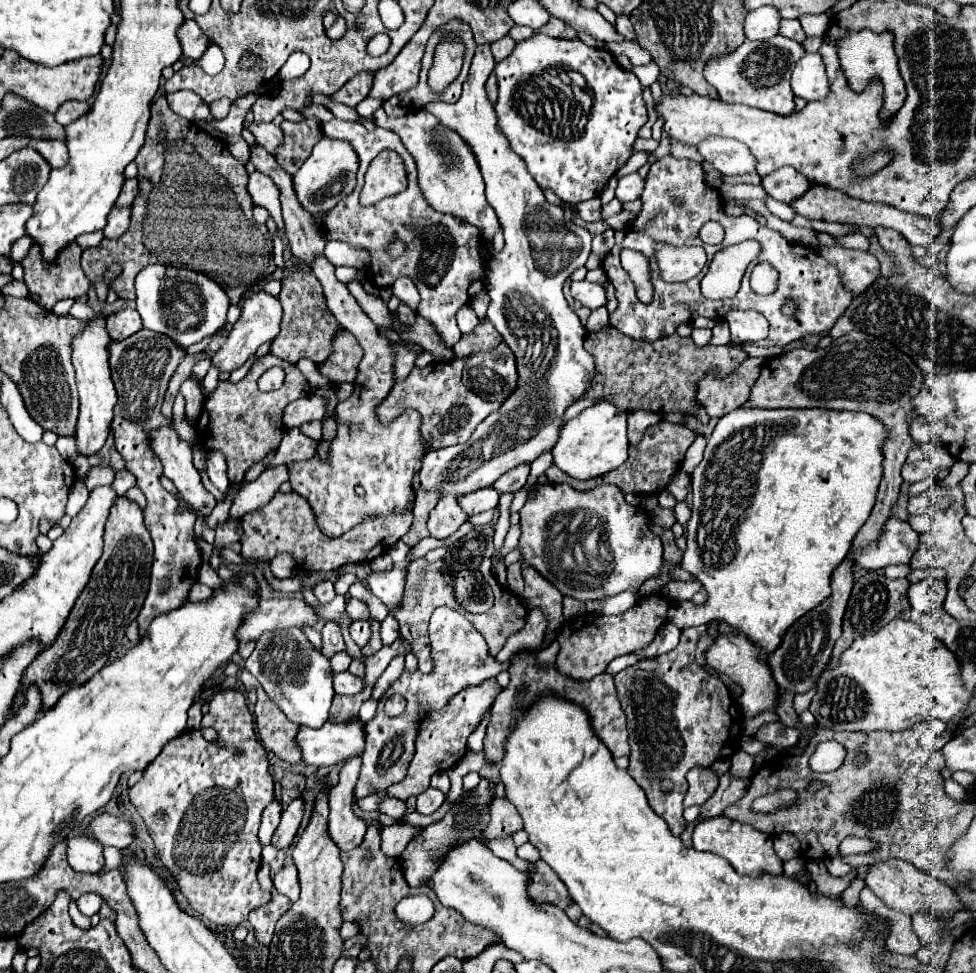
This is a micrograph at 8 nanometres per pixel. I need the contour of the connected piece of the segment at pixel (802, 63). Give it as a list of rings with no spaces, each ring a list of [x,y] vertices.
[[[808,54],[798,60],[792,72],[792,90],[804,100],[822,100],[828,90],[828,80],[824,72],[824,62],[820,54]]]

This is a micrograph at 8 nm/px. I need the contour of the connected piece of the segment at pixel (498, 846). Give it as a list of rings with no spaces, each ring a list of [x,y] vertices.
[[[504,836],[504,838],[498,838],[498,840],[484,840],[484,844],[502,860],[510,862],[514,868],[518,868],[520,872],[532,872],[534,870],[534,864],[532,862],[526,862],[526,860],[520,860],[516,856],[516,846],[512,842],[512,836]]]

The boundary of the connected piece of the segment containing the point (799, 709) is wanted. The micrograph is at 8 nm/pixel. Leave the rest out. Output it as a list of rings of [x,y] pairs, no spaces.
[[[812,688],[806,693],[796,694],[794,696],[793,708],[798,715],[809,708],[814,694],[816,694],[816,689]]]

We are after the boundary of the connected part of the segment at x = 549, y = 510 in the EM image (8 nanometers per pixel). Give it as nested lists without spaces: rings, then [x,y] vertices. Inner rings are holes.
[[[540,484],[534,498],[530,498],[520,510],[520,564],[532,566],[540,576],[554,584],[564,596],[572,596],[580,602],[602,600],[620,592],[638,592],[638,588],[662,566],[662,542],[648,530],[648,516],[626,504],[622,492],[614,486],[598,486],[588,492],[578,492],[568,484]]]

